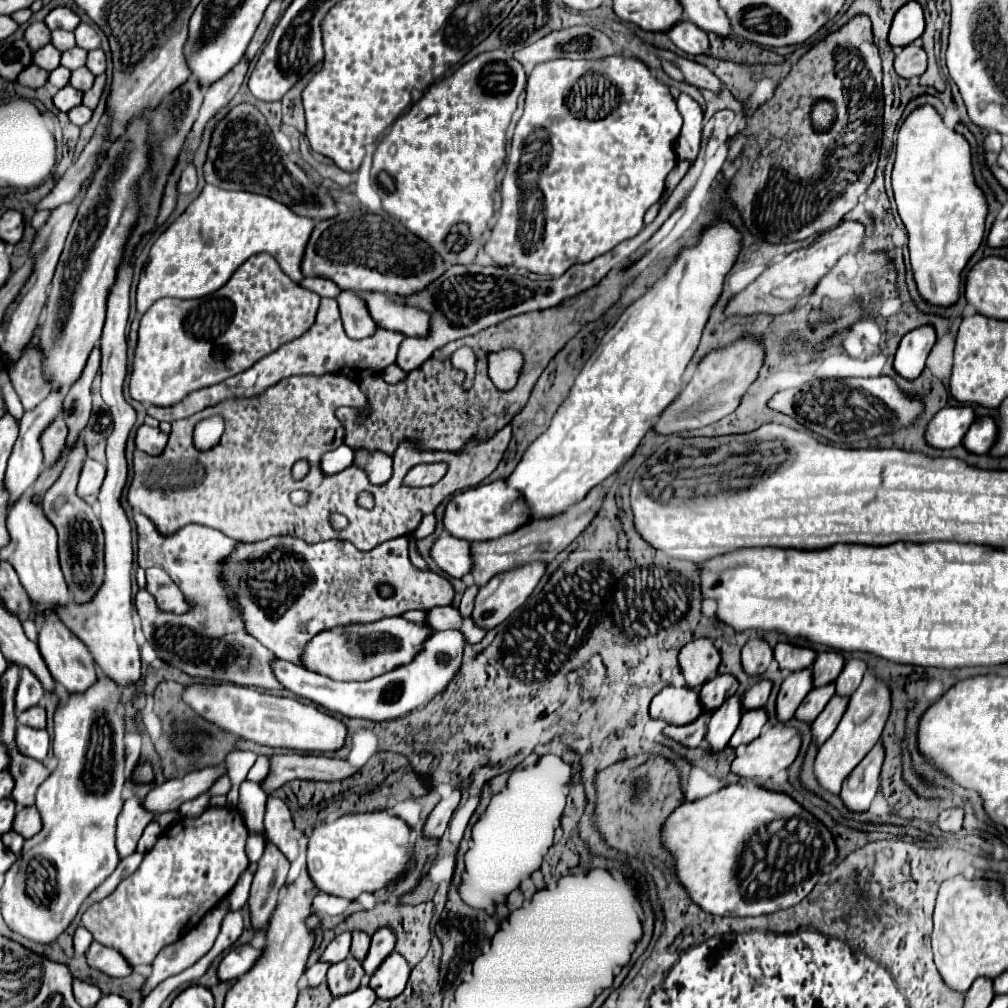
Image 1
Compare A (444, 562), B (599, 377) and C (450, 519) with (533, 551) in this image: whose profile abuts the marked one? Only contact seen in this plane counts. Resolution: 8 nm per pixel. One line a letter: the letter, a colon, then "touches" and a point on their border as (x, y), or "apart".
A: touches (472, 558)
B: touches (570, 505)
C: touches (501, 536)

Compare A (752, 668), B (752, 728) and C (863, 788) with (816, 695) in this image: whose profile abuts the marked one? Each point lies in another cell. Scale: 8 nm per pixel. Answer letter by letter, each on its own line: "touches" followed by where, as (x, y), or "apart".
A: apart
B: apart
C: apart

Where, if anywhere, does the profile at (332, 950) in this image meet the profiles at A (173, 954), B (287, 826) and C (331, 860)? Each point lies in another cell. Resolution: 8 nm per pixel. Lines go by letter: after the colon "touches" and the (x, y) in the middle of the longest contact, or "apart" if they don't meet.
A: apart
B: apart
C: apart

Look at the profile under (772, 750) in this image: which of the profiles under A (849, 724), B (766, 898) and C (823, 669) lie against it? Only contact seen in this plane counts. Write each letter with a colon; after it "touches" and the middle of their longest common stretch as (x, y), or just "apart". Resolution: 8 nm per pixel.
A: apart
B: touches (751, 781)
C: apart

